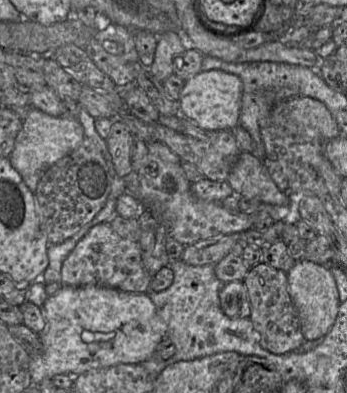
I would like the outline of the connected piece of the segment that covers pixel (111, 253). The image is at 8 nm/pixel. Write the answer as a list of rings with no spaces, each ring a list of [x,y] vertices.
[[[108,222],[94,226],[73,248],[62,263],[61,285],[98,285],[117,289],[126,293],[150,291],[152,277],[142,263],[139,243],[131,242],[117,235]]]

